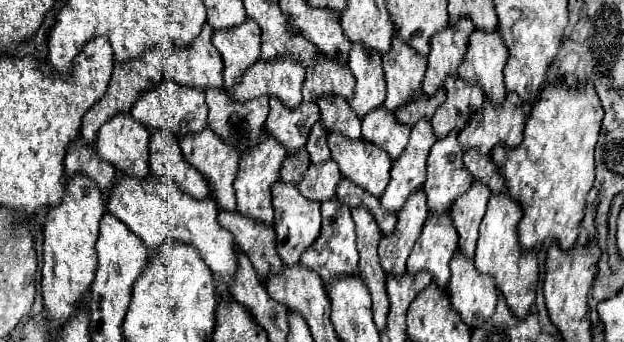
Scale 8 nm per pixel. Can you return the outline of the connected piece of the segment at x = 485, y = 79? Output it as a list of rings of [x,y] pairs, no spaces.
[[[473,30],[469,36],[469,52],[465,52],[465,62],[461,62],[459,76],[469,82],[479,82],[489,100],[503,102],[503,66],[507,58],[509,50],[505,50],[499,30],[493,34],[485,34],[485,30]]]

